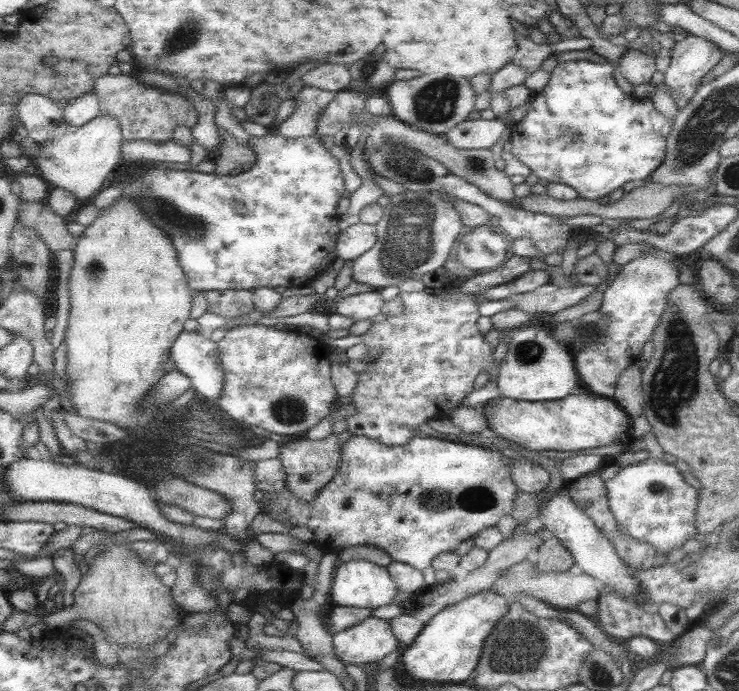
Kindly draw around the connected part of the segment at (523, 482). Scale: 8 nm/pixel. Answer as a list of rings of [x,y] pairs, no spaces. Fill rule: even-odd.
[[[511,460],[509,476],[519,492],[539,493],[547,487],[550,475],[538,464]]]

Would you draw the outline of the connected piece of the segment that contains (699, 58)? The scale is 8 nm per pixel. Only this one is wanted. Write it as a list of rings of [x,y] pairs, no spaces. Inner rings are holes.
[[[690,35],[675,42],[669,50],[670,61],[662,72],[662,82],[667,86],[668,94],[673,96],[673,103],[681,108],[691,99],[700,80],[717,64],[723,52],[715,44]]]

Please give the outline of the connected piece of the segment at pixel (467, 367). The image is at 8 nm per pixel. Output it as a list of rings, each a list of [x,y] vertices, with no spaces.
[[[511,255],[492,271],[469,277],[457,285],[457,288],[445,289],[444,295],[434,295],[431,290],[399,292],[398,299],[402,309],[382,320],[376,319],[364,334],[327,339],[326,334],[322,333],[317,339],[329,347],[347,349],[351,345],[361,343],[367,352],[362,359],[365,362],[365,370],[356,374],[355,388],[349,395],[351,404],[356,409],[355,414],[344,417],[345,430],[352,436],[364,436],[385,446],[403,446],[411,437],[418,435],[417,431],[414,431],[417,426],[427,424],[429,420],[447,418],[452,410],[459,407],[462,400],[473,390],[473,380],[481,370],[489,374],[489,381],[495,379],[497,367],[493,363],[493,350],[475,327],[479,318],[478,303],[482,302],[481,297],[476,297],[476,292],[508,283],[529,270],[529,258]]]

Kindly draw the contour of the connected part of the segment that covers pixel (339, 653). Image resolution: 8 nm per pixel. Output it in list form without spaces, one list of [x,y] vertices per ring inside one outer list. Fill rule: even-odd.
[[[375,617],[339,630],[332,636],[334,657],[362,668],[365,663],[379,661],[385,654],[400,649],[398,640],[392,635],[389,621]]]

